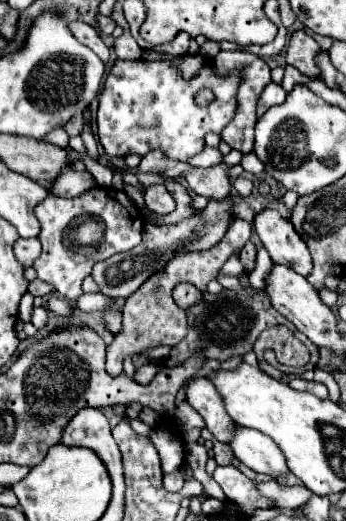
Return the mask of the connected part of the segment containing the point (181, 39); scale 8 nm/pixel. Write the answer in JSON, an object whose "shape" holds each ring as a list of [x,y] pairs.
{"shape":[[[181,32],[181,34],[177,34],[177,38],[173,38],[173,42],[159,44],[157,50],[167,52],[167,54],[187,54],[187,50],[189,50],[189,34]]]}

